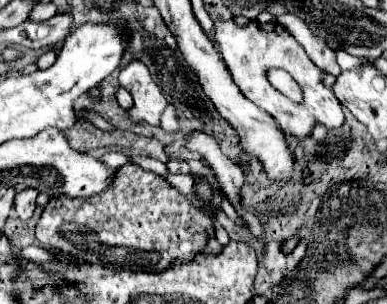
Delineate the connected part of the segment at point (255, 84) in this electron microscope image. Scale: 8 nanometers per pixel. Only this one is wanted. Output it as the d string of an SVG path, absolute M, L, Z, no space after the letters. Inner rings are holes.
M219 18L213 24L211 36L219 46L219 52L225 60L235 84L243 90L243 94L251 102L255 102L265 112L269 112L285 134L305 140L317 124L321 124L329 130L343 126L343 122L345 122L343 106L337 100L337 96L329 88L323 86L325 72L319 66L315 66L311 62L311 58L307 58L303 46L299 46L299 42L295 42L295 38L291 38L291 34L287 34L287 30L279 28L279 32L275 32L275 28L261 26L257 20L251 20L245 26L235 24L235 30L229 30L227 22ZM271 68L283 68L291 74L291 78L301 86L303 102L293 102L271 86L271 82L267 78L267 72Z

